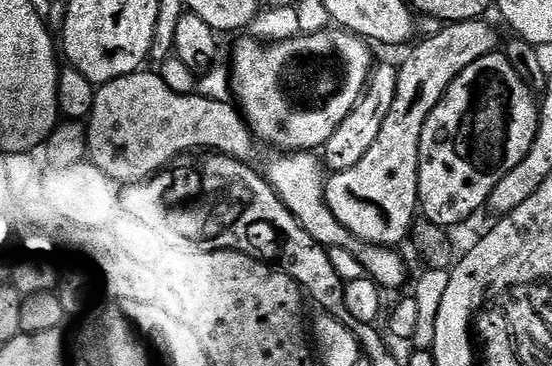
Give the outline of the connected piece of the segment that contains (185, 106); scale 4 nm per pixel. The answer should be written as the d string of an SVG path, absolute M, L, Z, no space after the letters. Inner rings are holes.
M134 73L121 79L113 79L100 86L94 94L93 116L87 121L88 152L90 160L97 167L109 172L110 179L148 180L170 161L198 149L212 149L242 161L252 160L252 155L259 148L258 140L246 123L244 115L232 102L204 99L200 93L180 95L177 91L169 91L163 80L152 79L145 74ZM109 131L121 138L117 143L117 152L113 155L117 163L111 165Z

